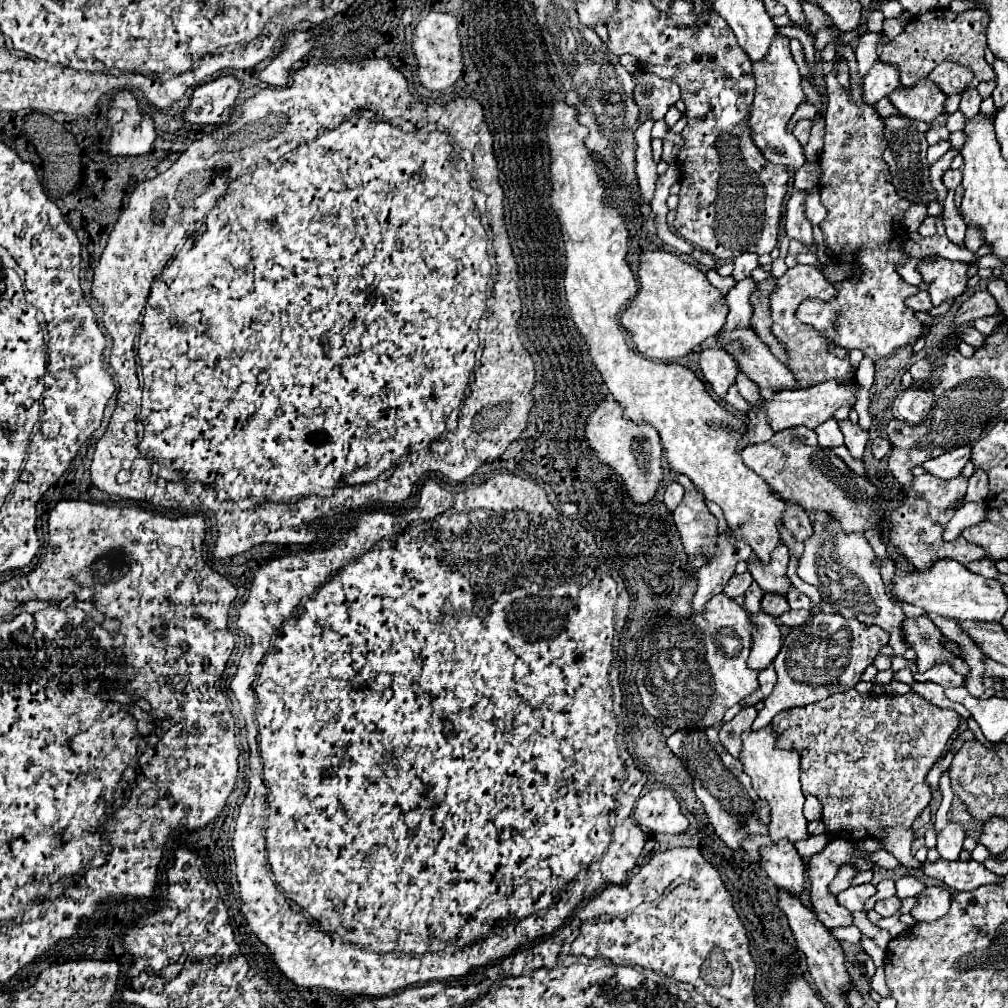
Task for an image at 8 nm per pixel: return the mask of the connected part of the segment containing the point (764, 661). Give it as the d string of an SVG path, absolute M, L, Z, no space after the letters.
M765 612L749 614L749 622L755 626L753 630L753 648L749 652L749 668L751 670L765 670L777 656L781 648L781 630L777 620Z

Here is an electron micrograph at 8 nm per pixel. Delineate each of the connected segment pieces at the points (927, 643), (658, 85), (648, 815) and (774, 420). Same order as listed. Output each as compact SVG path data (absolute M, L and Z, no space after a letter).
M907 618L903 624L903 632L905 632L905 640L907 644L917 652L919 656L919 664L917 670L925 672L929 670L935 662L949 662L955 656L949 654L941 644L941 630L927 618Z
M635 72L633 82L633 100L639 106L637 124L643 124L645 120L661 120L679 100L679 86L673 80L663 80L649 72Z
M663 788L651 790L637 800L637 806L633 808L633 820L639 826L649 828L651 832L663 834L679 834L685 832L689 826L673 792Z
M827 380L809 388L797 388L797 390L781 390L775 392L771 400L761 400L761 410L767 416L767 422L771 426L773 432L785 430L785 428L795 428L795 426L807 426L807 428L815 428L817 424L829 420L837 408L841 408L843 404L853 406L855 404L855 392L857 392L857 384L837 384L835 380Z

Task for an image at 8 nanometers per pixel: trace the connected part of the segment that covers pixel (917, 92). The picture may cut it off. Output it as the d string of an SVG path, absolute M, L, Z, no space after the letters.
M927 78L917 80L913 86L899 86L889 94L891 104L911 120L923 120L933 126L943 126L947 114L943 116L945 94Z

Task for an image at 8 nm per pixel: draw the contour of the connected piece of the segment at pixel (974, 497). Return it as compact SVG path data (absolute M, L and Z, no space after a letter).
M975 466L973 476L969 478L969 488L967 488L967 502L983 502L987 498L989 486L987 486L987 472L983 468Z

